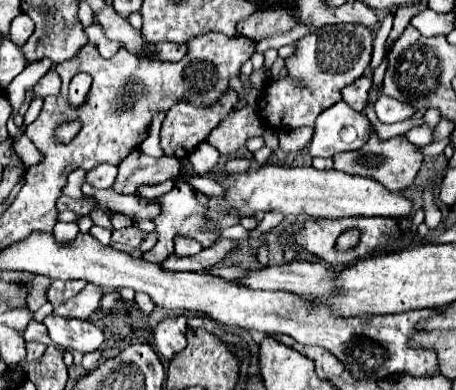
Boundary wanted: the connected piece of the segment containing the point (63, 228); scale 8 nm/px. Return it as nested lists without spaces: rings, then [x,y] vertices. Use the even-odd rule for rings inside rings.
[[[58,222],[58,224],[54,226],[54,238],[56,238],[58,242],[70,242],[70,240],[76,238],[76,234],[78,234],[78,226],[76,226],[76,224]]]

